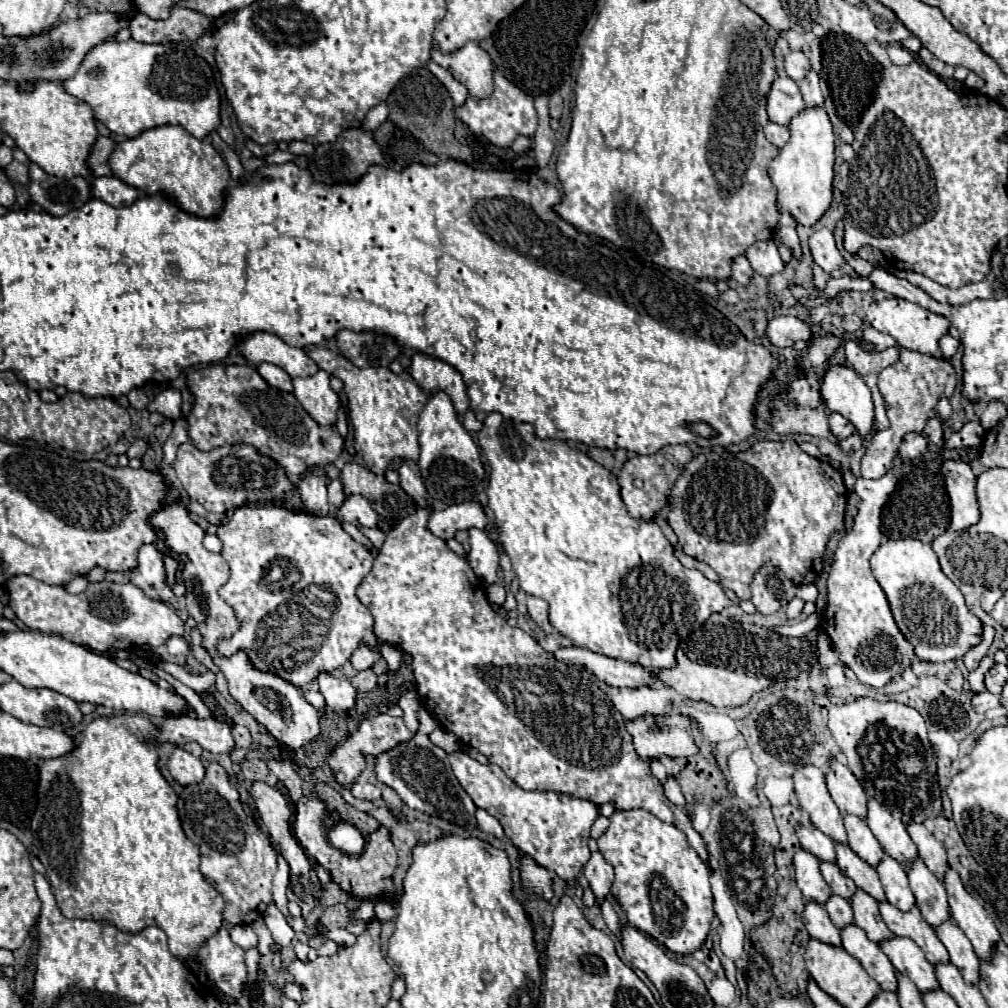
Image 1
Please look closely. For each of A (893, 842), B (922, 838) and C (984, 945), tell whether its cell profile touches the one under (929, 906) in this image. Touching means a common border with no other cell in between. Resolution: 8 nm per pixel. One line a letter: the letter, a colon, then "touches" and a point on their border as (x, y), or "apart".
A: touches (910, 860)
B: touches (929, 869)
C: touches (946, 898)

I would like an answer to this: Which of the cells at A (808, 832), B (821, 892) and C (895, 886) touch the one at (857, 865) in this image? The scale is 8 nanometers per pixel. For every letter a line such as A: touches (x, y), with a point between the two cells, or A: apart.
A: touches (834, 851)
B: apart
C: touches (881, 883)

